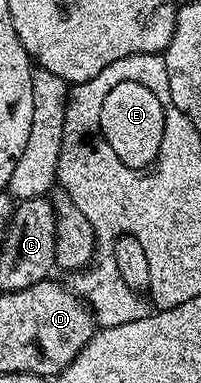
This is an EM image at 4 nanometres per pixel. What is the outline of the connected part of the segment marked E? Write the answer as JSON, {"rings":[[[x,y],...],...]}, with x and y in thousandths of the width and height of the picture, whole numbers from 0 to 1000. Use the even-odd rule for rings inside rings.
{"rings":[[[602,214],[587,230],[537,238],[527,258],[507,264],[507,319],[547,350],[527,373],[632,439],[726,444],[736,413],[766,402],[786,376],[806,373],[851,279],[801,251],[776,251],[776,240],[746,240],[731,225],[697,225],[677,214]]]}

